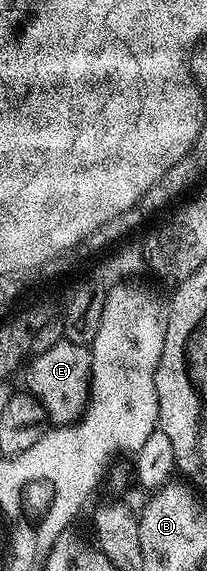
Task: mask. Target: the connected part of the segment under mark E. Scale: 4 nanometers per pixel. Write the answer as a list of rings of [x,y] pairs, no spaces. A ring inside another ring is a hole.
[[[59,340],[47,348],[47,352],[36,355],[28,366],[28,393],[36,396],[43,404],[46,419],[54,427],[74,425],[89,405],[89,379],[93,376],[90,347]]]

